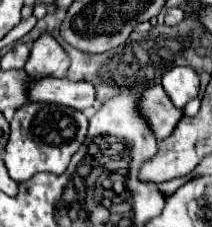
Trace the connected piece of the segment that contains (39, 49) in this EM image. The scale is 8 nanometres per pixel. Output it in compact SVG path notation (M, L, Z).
M48 33L40 35L30 51L30 59L24 67L24 71L34 77L66 77L66 71L70 67L70 57L62 49L62 45Z

